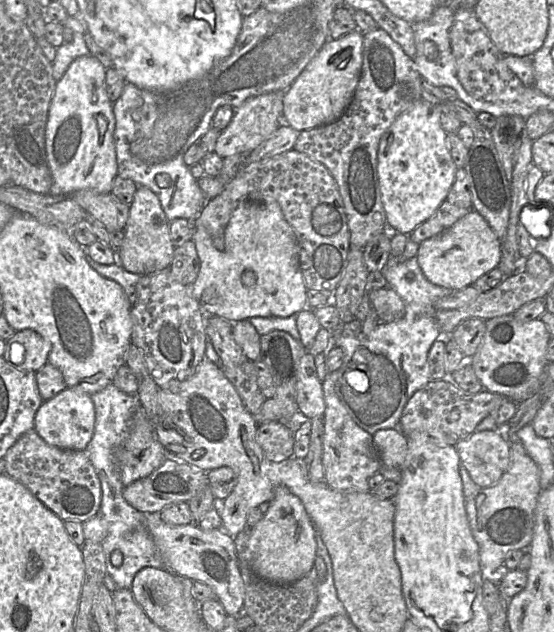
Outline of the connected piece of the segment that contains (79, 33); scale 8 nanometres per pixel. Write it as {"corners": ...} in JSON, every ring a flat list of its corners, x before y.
{"corners":[[68,16,62,23,73,31,73,39,69,43,63,43,56,49,56,57,52,64,52,74,58,81,68,66,78,57,89,55,89,50,84,40,86,27,79,16]]}

